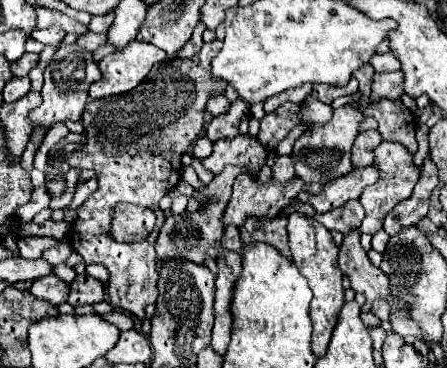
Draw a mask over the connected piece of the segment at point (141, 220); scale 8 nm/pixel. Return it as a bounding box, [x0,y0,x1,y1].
[111,204,155,242]

